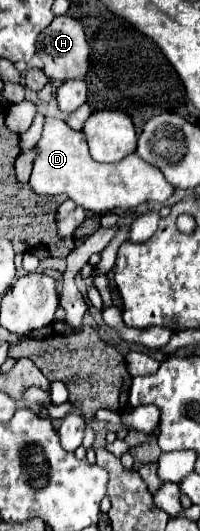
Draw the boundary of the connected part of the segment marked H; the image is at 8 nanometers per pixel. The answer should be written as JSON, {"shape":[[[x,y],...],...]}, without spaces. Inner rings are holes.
{"shape":[[[56,16],[52,24],[38,36],[36,54],[44,64],[44,74],[52,82],[68,82],[68,80],[82,80],[90,70],[90,44],[84,36],[82,26],[72,16]]]}

